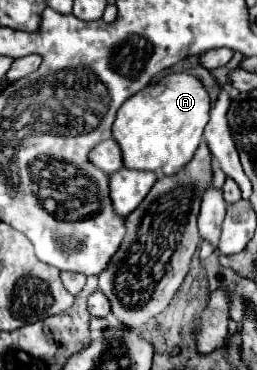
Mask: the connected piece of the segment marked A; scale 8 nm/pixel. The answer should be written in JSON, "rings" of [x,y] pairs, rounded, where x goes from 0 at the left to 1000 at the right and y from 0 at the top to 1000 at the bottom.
{"rings":[[[728,195],[650,200],[611,227],[510,259],[455,303],[440,373],[471,389],[486,454],[689,470],[759,416],[790,378],[790,346],[813,330],[813,254],[782,216]]]}

